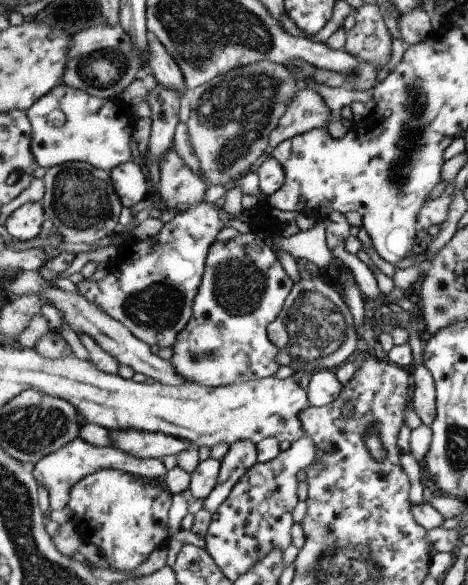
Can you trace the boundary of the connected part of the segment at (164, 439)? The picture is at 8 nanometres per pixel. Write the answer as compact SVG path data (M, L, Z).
M109 430L113 448L119 448L135 458L161 459L164 456L179 456L183 450L189 450L192 444L187 440L175 438L165 433L145 430Z

